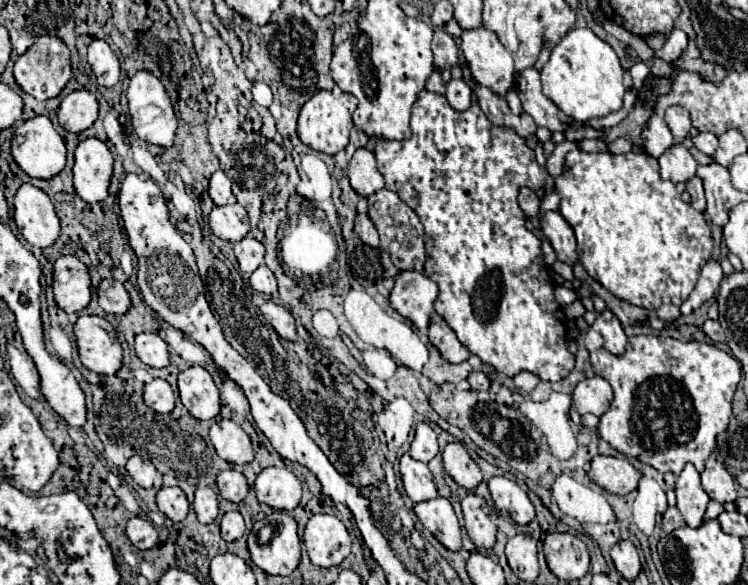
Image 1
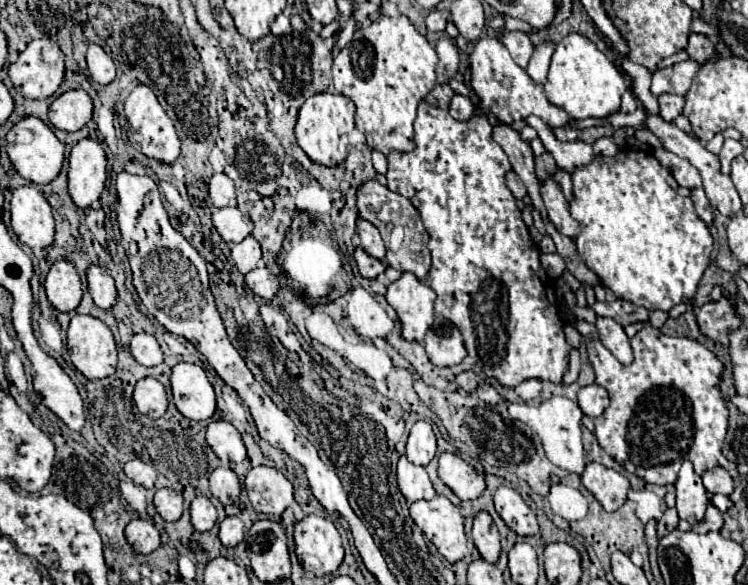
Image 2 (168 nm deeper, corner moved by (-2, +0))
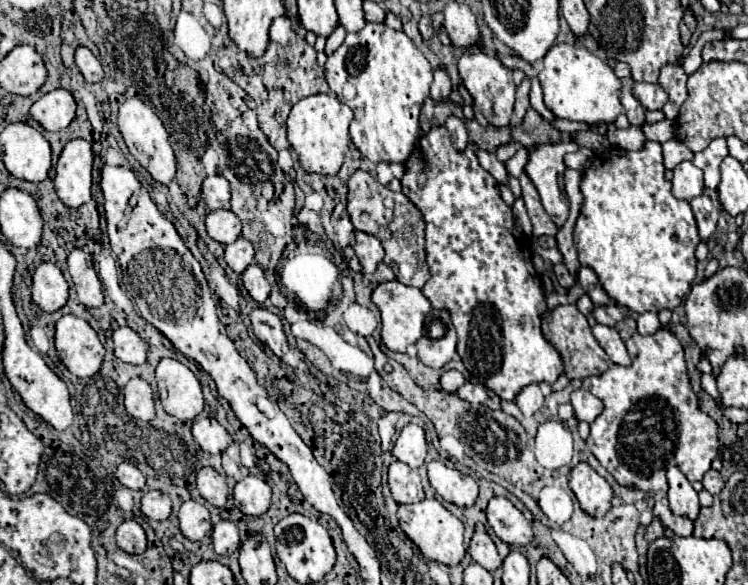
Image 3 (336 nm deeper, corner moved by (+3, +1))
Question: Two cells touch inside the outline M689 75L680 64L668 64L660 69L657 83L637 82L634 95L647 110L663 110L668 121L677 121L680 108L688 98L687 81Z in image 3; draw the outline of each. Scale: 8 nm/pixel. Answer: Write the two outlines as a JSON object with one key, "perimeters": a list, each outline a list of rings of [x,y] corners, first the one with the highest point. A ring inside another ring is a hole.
{"perimeters":[[[[668,64],[660,69],[657,83],[668,94],[668,103],[663,113],[668,121],[677,121],[680,108],[688,98],[687,81],[689,75],[680,64]]],[[[637,82],[634,95],[647,110],[663,110],[668,103],[668,94],[658,83]]]]}

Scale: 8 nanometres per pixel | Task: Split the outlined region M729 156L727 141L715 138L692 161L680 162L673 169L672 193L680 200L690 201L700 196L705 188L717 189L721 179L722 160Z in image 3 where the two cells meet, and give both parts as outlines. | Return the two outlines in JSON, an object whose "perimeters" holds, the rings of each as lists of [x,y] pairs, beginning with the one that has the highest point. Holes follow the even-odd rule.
{"perimeters":[[[[715,138],[701,152],[695,152],[692,164],[702,170],[705,188],[717,189],[721,179],[722,160],[729,156],[727,141]]],[[[692,161],[680,162],[673,169],[672,193],[680,200],[690,201],[695,196],[700,196],[705,189],[703,173],[700,168],[694,166]]]]}

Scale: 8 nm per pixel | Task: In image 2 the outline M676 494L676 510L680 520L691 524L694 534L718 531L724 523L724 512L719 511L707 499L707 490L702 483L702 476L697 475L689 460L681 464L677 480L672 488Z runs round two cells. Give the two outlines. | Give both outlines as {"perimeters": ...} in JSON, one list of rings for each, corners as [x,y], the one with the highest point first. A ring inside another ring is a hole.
{"perimeters":[[[[689,460],[681,464],[677,480],[672,488],[676,494],[676,510],[680,520],[688,521],[691,526],[703,519],[709,499],[702,483],[702,476],[697,475]]],[[[709,502],[703,519],[694,523],[694,525],[691,526],[690,531],[693,531],[694,534],[705,534],[709,531],[720,532],[722,524],[724,523],[723,513],[724,512],[719,511],[715,505],[712,505],[712,503]]]]}

